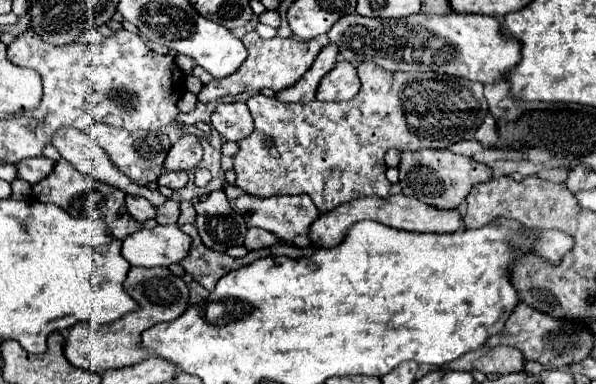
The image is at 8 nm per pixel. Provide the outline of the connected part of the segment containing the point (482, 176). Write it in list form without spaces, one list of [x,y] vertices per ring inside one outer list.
[[[422,149],[422,151],[404,151],[400,155],[400,187],[404,195],[414,195],[420,201],[438,207],[438,209],[454,209],[460,201],[466,199],[470,189],[480,181],[492,179],[492,169],[484,163],[474,161],[472,157],[450,153],[448,149]]]

